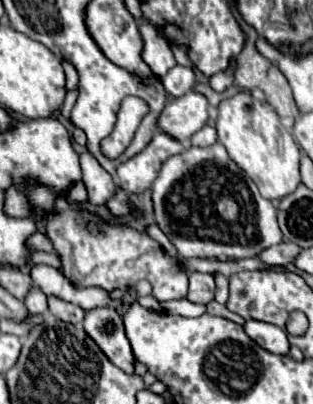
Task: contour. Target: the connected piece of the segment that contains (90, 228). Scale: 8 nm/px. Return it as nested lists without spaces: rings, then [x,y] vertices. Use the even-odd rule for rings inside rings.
[[[21,187],[21,191],[29,195],[29,203],[33,203],[35,213],[41,213],[43,209],[55,211],[55,215],[43,219],[47,237],[53,241],[63,261],[63,275],[79,287],[101,287],[105,291],[113,291],[135,287],[137,281],[147,279],[157,301],[187,297],[187,273],[183,271],[179,261],[167,255],[161,245],[147,233],[139,233],[131,227],[107,225],[97,215],[67,205],[65,195],[53,195],[49,187]]]

